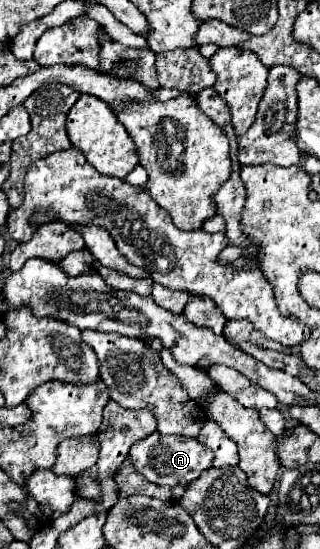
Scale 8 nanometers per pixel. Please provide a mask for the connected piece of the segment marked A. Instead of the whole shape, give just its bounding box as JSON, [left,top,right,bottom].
[128,431,212,487]

